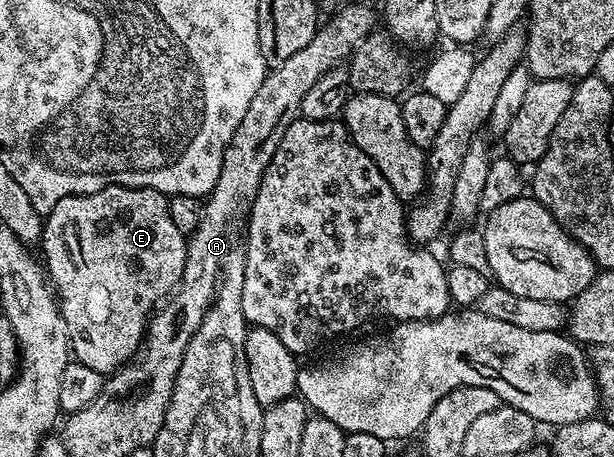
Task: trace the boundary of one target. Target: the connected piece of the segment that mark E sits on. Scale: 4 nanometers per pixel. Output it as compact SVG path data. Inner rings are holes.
M112 186L96 193L64 197L64 201L60 201L45 216L44 244L50 254L54 279L58 282L56 291L64 304L64 315L69 326L82 334L79 339L73 340L73 354L88 369L103 377L126 366L137 355L148 316L182 280L188 239L172 222L168 213L169 204L167 196L150 187Z

